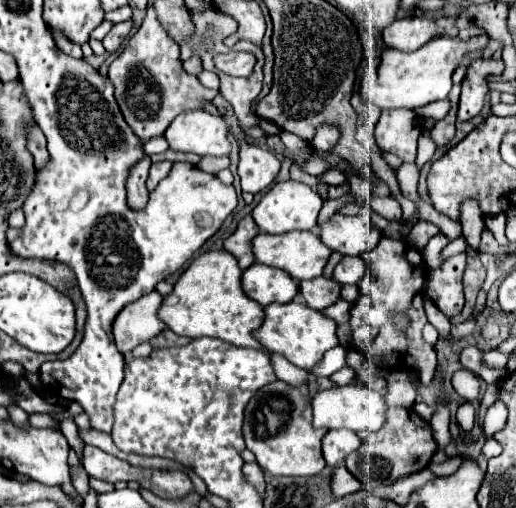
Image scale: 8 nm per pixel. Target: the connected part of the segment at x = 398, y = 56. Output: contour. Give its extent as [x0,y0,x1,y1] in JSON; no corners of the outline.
[374,36,488,108]

